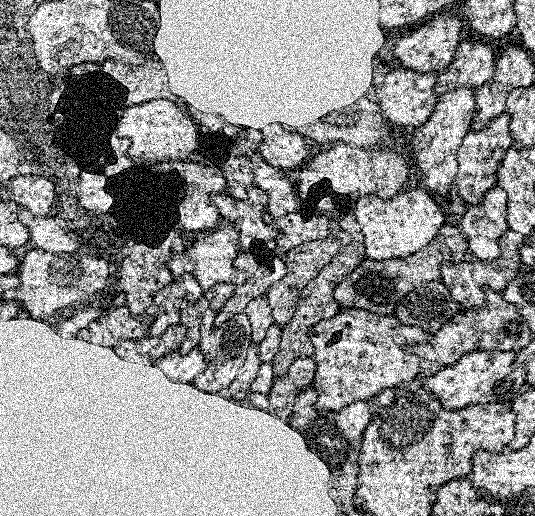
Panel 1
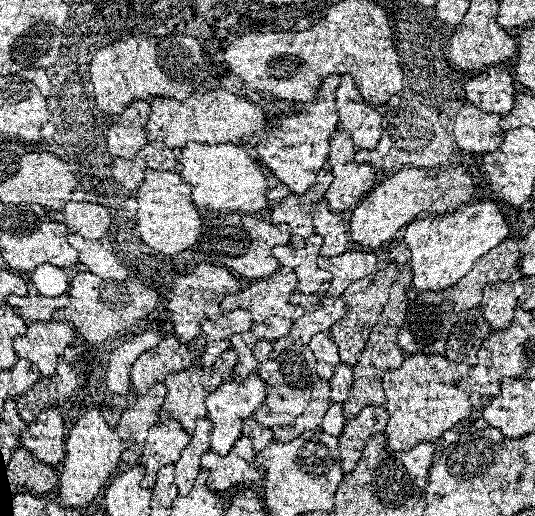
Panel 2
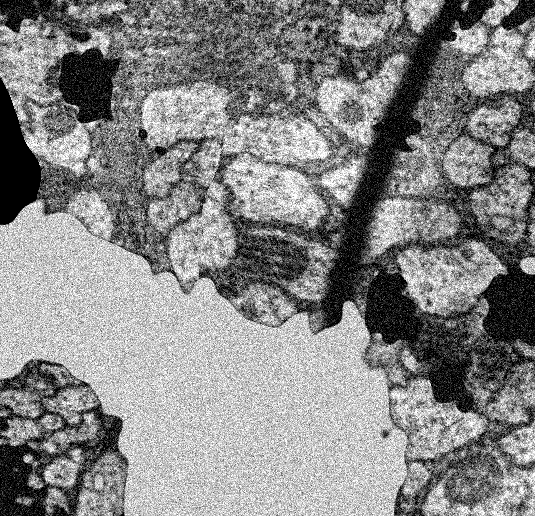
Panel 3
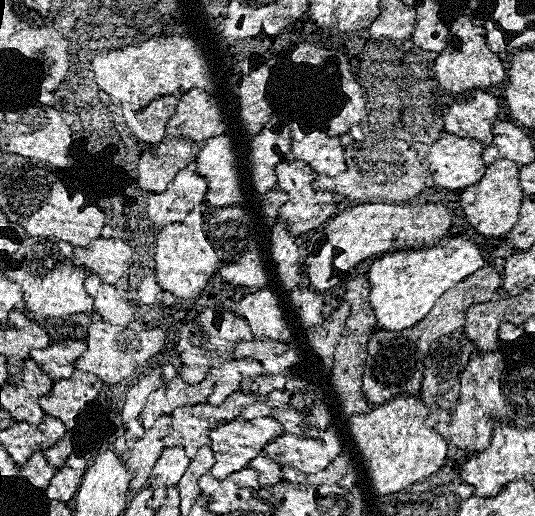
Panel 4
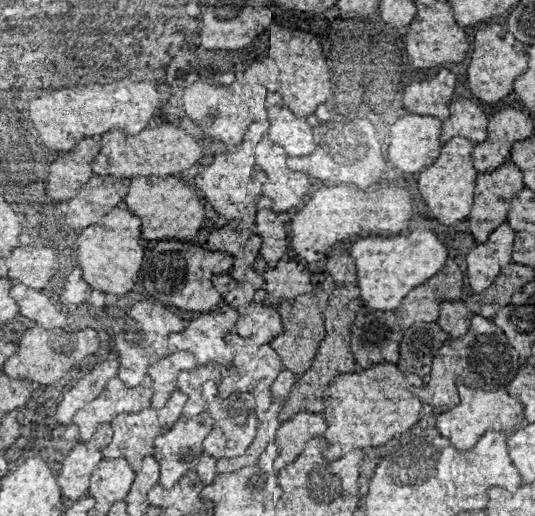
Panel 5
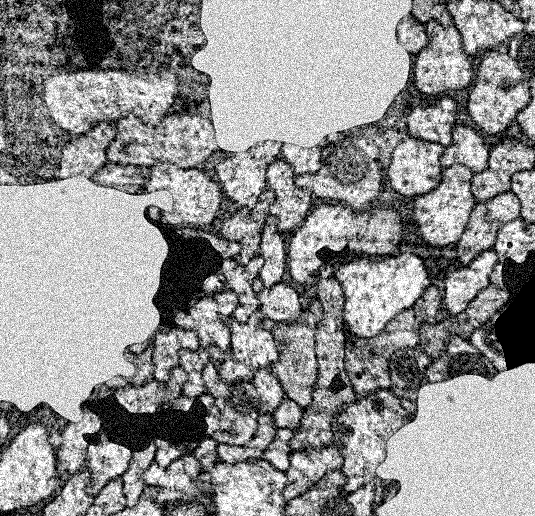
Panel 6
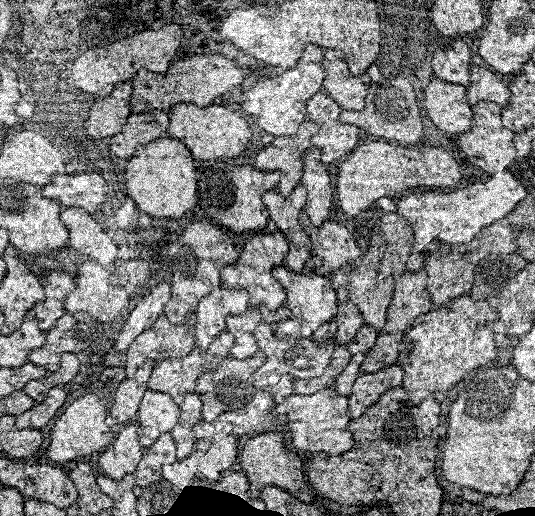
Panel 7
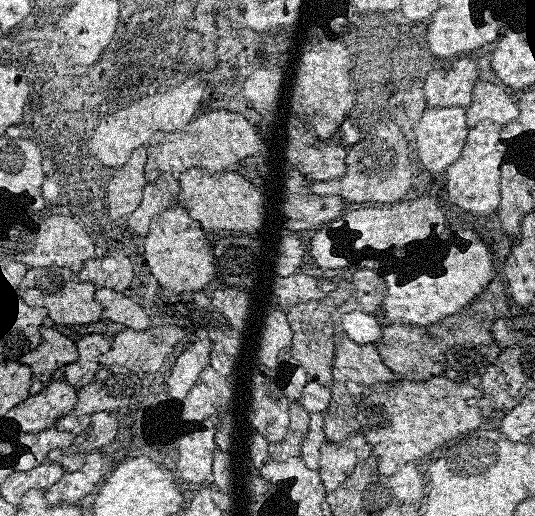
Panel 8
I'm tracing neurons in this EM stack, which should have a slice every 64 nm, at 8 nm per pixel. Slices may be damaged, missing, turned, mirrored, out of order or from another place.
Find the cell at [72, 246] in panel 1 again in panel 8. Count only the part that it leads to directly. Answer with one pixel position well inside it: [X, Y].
[117, 307]

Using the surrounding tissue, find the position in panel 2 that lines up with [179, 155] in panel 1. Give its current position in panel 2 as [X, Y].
[247, 210]

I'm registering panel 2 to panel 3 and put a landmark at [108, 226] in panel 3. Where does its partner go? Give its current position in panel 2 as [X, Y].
[67, 181]

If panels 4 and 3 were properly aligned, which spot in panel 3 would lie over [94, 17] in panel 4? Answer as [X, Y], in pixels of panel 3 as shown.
[149, 59]

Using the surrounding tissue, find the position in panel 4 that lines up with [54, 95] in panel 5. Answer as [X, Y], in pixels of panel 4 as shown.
[123, 58]

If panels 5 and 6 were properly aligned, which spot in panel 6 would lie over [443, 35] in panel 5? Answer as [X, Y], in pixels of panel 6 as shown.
[447, 60]

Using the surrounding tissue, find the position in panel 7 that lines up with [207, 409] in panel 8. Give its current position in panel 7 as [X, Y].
[148, 356]

